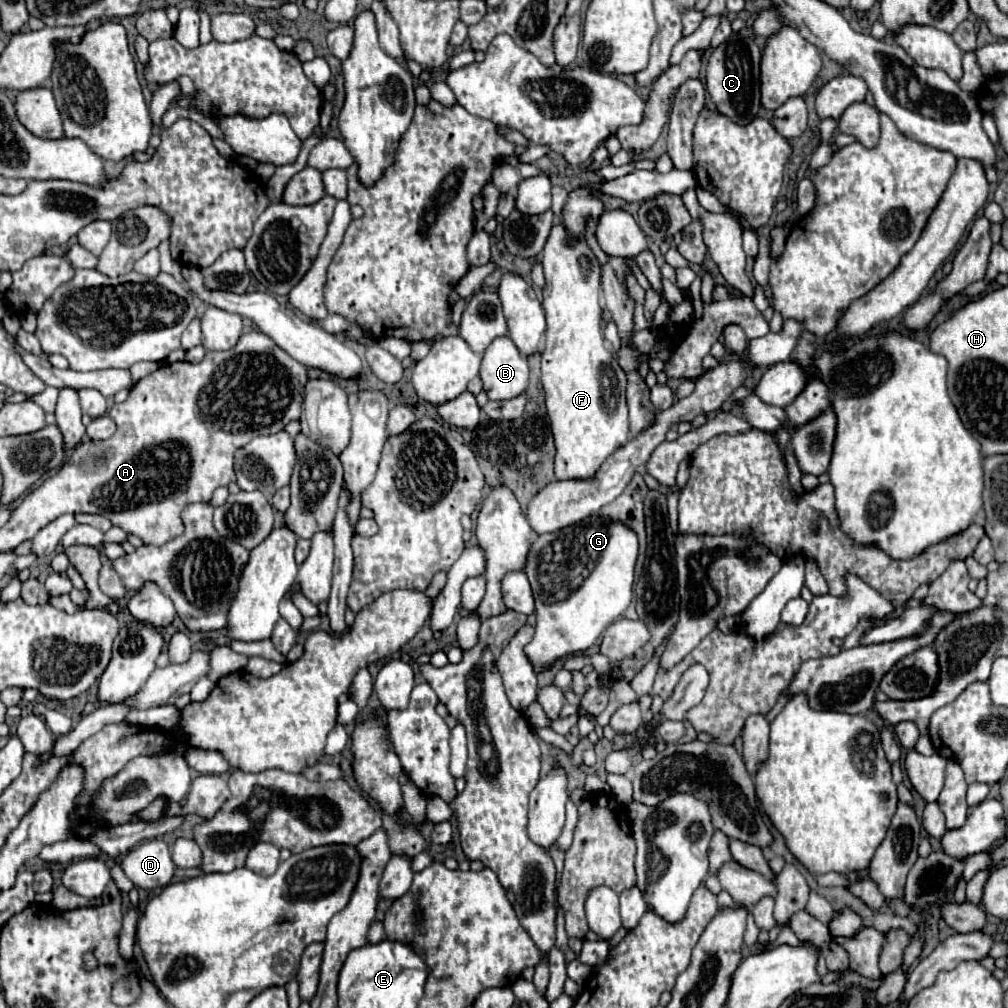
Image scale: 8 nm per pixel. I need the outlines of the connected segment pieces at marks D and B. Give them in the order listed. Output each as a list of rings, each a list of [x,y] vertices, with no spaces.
[[[163,839],[143,841],[139,847],[133,847],[121,861],[125,875],[141,889],[165,887],[173,873],[175,863],[171,861],[169,847]]]
[[[503,335],[485,349],[479,377],[489,399],[513,399],[527,389],[527,359],[521,355],[515,343]]]

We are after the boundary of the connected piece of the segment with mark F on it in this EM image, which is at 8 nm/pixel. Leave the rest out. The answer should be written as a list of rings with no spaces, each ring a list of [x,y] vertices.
[[[561,223],[551,227],[543,249],[543,307],[547,315],[545,349],[541,353],[541,383],[547,395],[547,413],[555,437],[555,477],[557,479],[589,479],[599,465],[621,445],[629,441],[629,419],[625,403],[625,371],[613,359],[603,339],[601,325],[601,267],[585,239],[571,237]]]

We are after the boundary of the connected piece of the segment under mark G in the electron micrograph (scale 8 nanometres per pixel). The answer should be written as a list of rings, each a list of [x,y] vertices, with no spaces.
[[[601,515],[585,517],[575,525],[569,525],[555,533],[539,535],[533,541],[525,565],[525,575],[531,583],[535,599],[537,625],[535,625],[535,637],[525,647],[525,653],[531,659],[535,671],[545,669],[555,659],[567,653],[589,649],[603,633],[603,629],[609,627],[627,611],[633,599],[633,575],[637,555],[639,555],[639,541],[635,531],[631,527],[625,527],[625,523],[613,523],[613,519]]]

